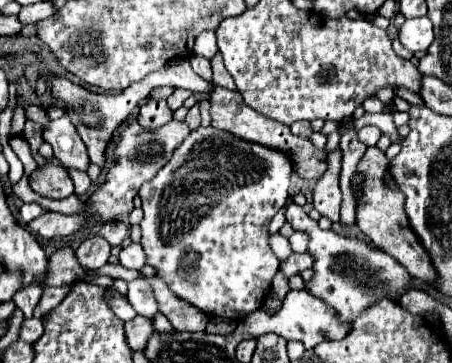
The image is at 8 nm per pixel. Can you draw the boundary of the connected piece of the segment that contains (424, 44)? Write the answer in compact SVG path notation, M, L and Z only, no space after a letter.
M427 16L405 20L405 24L401 26L401 32L399 32L399 40L411 52L427 50L433 42L433 24L431 24L431 20Z

